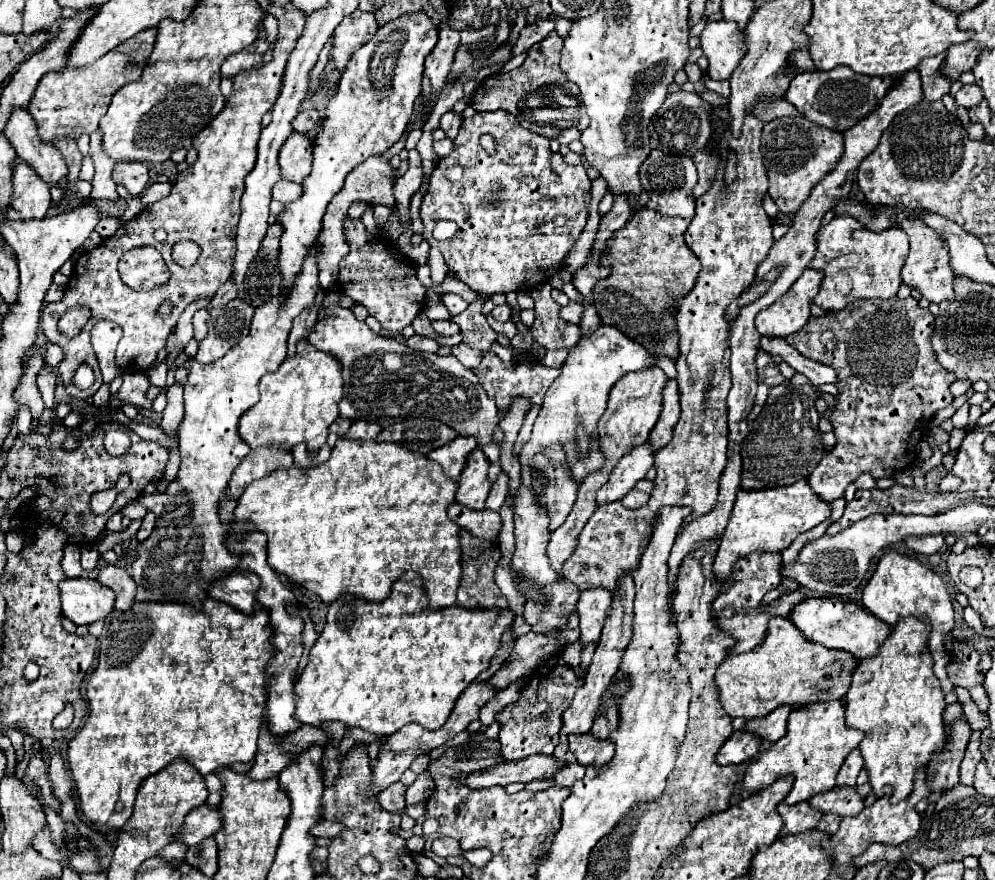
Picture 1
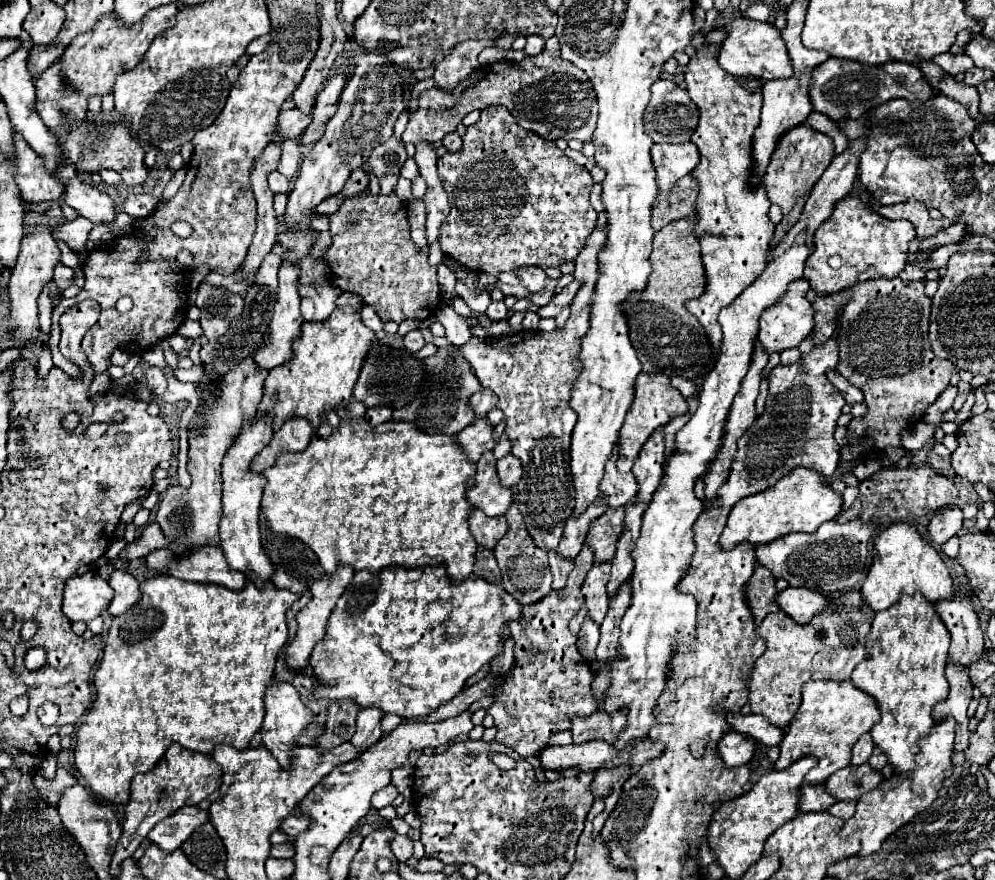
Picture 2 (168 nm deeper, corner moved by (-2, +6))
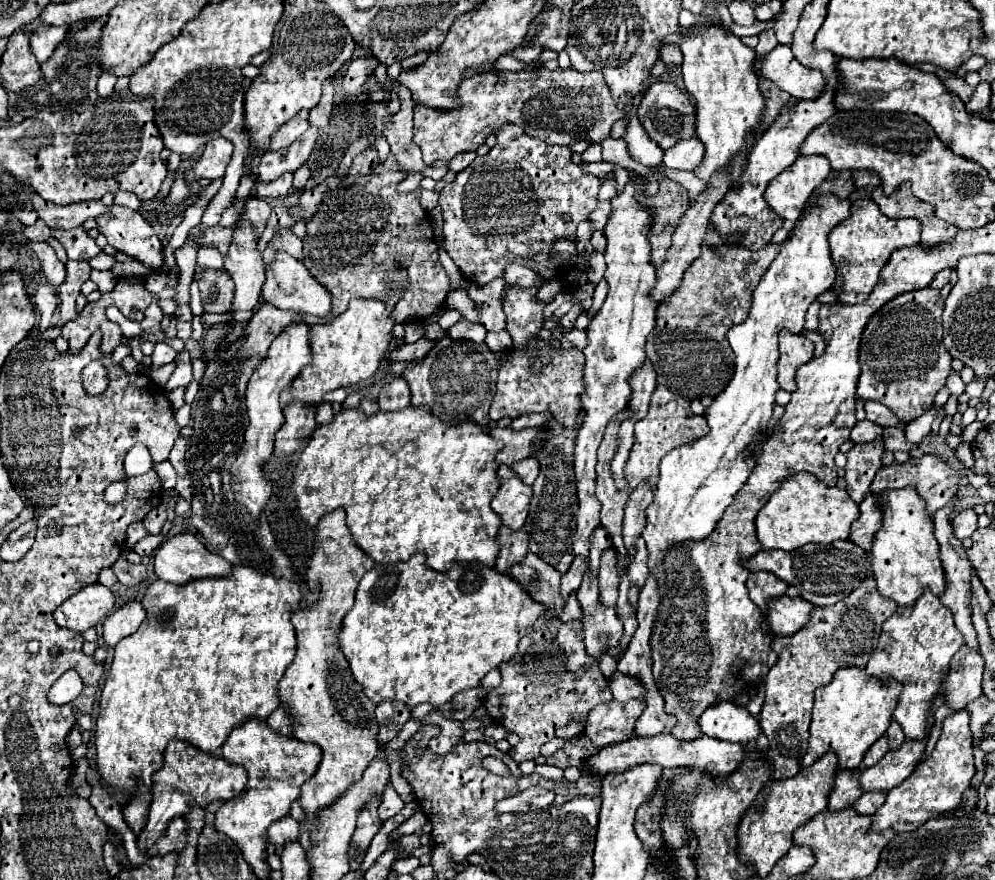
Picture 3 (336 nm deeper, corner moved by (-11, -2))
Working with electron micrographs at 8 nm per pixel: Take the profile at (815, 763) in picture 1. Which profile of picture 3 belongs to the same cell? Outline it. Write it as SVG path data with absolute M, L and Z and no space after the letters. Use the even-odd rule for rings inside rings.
M857 667L839 669L839 673L835 673L829 685L819 687L815 691L813 719L809 729L809 749L805 757L799 759L799 767L809 767L813 765L813 761L833 751L837 755L839 771L857 769L863 761L865 751L879 737L885 735L897 705L897 697L899 685L883 685L881 681L875 681L875 677L867 677L867 673Z

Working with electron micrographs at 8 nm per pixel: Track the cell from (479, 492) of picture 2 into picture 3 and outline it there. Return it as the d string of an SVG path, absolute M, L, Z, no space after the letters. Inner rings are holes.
M499 465L497 477L501 481L491 509L501 517L501 523L511 529L521 529L527 519L531 487L525 485L507 465Z

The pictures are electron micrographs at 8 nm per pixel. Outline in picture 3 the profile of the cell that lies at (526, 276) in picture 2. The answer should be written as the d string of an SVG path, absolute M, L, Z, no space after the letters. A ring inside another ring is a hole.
M509 265L509 267L505 269L505 277L503 277L503 279L507 281L507 285L519 285L519 287L523 287L523 289L531 289L531 287L539 285L543 277L541 277L539 273L535 273L535 271L531 271L529 267Z

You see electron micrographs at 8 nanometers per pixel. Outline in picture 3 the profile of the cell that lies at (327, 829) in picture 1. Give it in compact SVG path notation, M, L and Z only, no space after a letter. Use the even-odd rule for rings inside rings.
M285 817L275 821L275 825L269 827L269 841L275 845L285 845L287 841L299 839L299 823L293 817Z

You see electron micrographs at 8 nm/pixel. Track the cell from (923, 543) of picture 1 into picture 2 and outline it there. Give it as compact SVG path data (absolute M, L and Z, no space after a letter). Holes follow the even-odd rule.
M960 507L940 509L928 525L928 537L932 539L932 543L942 545L962 529L962 521L964 521L964 515Z

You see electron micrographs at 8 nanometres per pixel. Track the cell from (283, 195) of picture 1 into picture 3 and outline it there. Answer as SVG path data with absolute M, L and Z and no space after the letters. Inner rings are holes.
M285 173L283 177L279 177L279 179L275 179L275 181L271 181L271 183L261 183L261 181L257 181L257 185L255 185L255 195L259 195L259 197L275 197L275 199L281 199L281 197L287 197L289 195L289 191L291 191L291 187L293 187L293 175L291 173Z

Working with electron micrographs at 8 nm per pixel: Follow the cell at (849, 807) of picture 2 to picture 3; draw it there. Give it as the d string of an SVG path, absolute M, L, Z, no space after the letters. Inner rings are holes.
M863 793L859 801L853 805L853 809L859 811L859 815L873 815L883 805L885 793Z

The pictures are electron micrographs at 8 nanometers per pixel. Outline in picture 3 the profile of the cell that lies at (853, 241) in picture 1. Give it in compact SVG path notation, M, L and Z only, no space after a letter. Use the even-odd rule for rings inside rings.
M857 199L851 203L851 215L829 233L829 247L839 279L833 285L839 303L863 301L875 287L881 269L891 253L901 247L915 247L921 237L921 223L917 219L889 219L879 211L873 199Z

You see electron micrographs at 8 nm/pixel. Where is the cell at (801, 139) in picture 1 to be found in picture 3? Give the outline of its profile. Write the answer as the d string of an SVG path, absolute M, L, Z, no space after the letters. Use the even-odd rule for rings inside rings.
M799 155L789 169L769 183L765 201L781 219L795 223L805 209L809 195L829 177L829 173L831 165L825 157Z

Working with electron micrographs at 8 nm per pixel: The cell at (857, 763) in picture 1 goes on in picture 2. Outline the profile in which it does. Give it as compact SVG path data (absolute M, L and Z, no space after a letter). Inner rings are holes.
M864 733L858 743L854 745L852 749L852 765L862 765L870 759L872 755L872 749L874 749L874 743L872 743L872 735L870 733Z

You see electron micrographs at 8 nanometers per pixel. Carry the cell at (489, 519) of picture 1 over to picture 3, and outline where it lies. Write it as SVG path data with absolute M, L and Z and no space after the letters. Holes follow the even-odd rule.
M501 525L497 543L499 543L499 553L497 553L495 569L501 573L505 573L505 569L509 569L511 565L521 563L529 551L527 549L527 533L523 529L513 531L513 529Z

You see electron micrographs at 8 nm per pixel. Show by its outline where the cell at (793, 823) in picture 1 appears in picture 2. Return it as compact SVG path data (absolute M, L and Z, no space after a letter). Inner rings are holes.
M824 781L820 785L802 785L802 799L800 799L800 813L810 811L828 811L836 799L826 791Z

